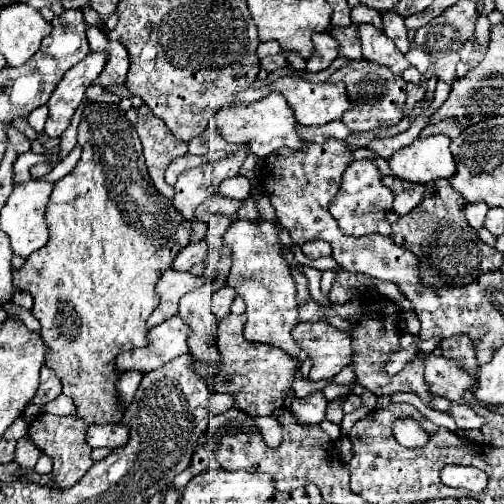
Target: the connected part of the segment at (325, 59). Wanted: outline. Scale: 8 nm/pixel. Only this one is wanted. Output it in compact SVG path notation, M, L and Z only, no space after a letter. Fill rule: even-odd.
M315 34L315 54L307 60L307 72L319 72L339 56L339 42L331 34Z

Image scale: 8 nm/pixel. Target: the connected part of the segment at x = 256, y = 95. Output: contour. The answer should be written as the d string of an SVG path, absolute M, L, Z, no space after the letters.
M291 76L279 78L279 80L271 82L269 87L249 88L245 92L239 92L235 100L241 100L241 102L259 101L271 91L279 92L281 96L285 96L285 100L295 110L295 118L301 126L323 126L323 124L329 124L333 120L341 120L343 114L347 110L351 110L351 102L349 102L349 96L347 96L347 90L345 90L343 82L339 82L339 84L311 84L311 82L305 82L305 80L291 78Z

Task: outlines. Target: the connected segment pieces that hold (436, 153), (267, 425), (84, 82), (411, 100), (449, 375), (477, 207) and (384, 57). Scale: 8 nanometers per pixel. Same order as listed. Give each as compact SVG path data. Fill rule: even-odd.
M445 134L417 138L411 146L397 150L389 158L389 164L397 178L419 184L427 184L437 178L451 178L457 170L449 150L449 136Z
M267 416L267 418L253 418L253 424L259 428L259 432L263 434L265 442L271 446L271 448L277 448L283 440L283 432L281 432L281 426L279 422L273 418L273 416Z
M91 52L57 84L47 102L49 118L45 124L45 134L49 138L59 138L69 128L71 116L75 114L77 106L85 100L85 90L99 76L105 66L105 60L105 52Z
M407 84L407 102L405 102L405 114L409 114L417 102L421 102L425 98L425 88L423 86L415 86L415 84Z
M427 354L425 378L431 386L431 394L443 396L455 404L465 404L465 392L477 390L477 380L473 380L457 360Z
M469 202L469 204L465 204L465 220L467 220L467 224L471 226L471 228L481 228L483 226L483 222L485 222L485 214L487 214L487 206L485 206L485 202Z
M371 24L359 26L359 38L363 44L365 60L373 60L381 66L387 66L387 68L391 68L393 74L403 74L403 70L409 68L407 58L393 46L393 40L387 38L375 26L371 26Z

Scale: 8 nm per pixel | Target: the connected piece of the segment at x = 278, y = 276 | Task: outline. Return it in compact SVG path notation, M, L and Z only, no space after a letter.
M235 220L225 232L223 240L231 246L233 266L227 276L227 284L237 290L245 300L245 338L249 342L261 342L277 346L297 358L299 362L307 360L307 354L295 344L291 330L299 324L297 302L295 302L295 282L291 268L283 256L283 246L279 240L279 230L273 220Z

